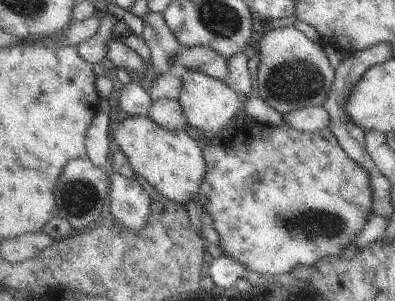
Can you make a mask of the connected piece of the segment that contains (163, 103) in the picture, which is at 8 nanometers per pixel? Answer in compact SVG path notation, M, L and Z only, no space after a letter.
M161 98L153 101L149 113L147 114L158 126L169 131L183 130L190 132L190 134L197 140L199 138L190 126L187 124L184 116L181 102L176 99Z

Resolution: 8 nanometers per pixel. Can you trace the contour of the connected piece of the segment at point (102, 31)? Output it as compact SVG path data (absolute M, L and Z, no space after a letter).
M107 14L108 16L101 20L97 32L77 46L80 56L94 66L100 65L102 60L107 58L109 44L113 39L113 24L118 20L112 14Z

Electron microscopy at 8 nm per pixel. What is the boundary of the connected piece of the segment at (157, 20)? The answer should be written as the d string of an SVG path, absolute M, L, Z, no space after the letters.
M150 11L142 21L143 30L140 34L151 50L150 65L158 75L166 74L172 66L175 52L181 48L180 41L166 24L163 13Z

